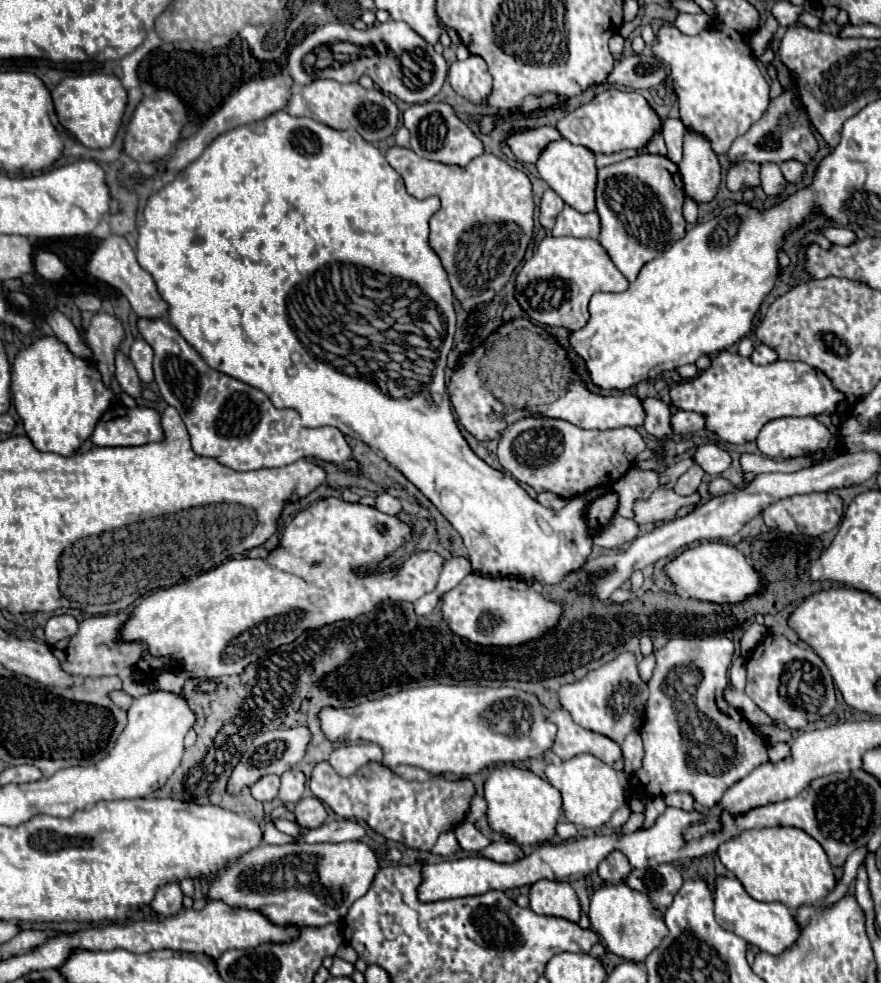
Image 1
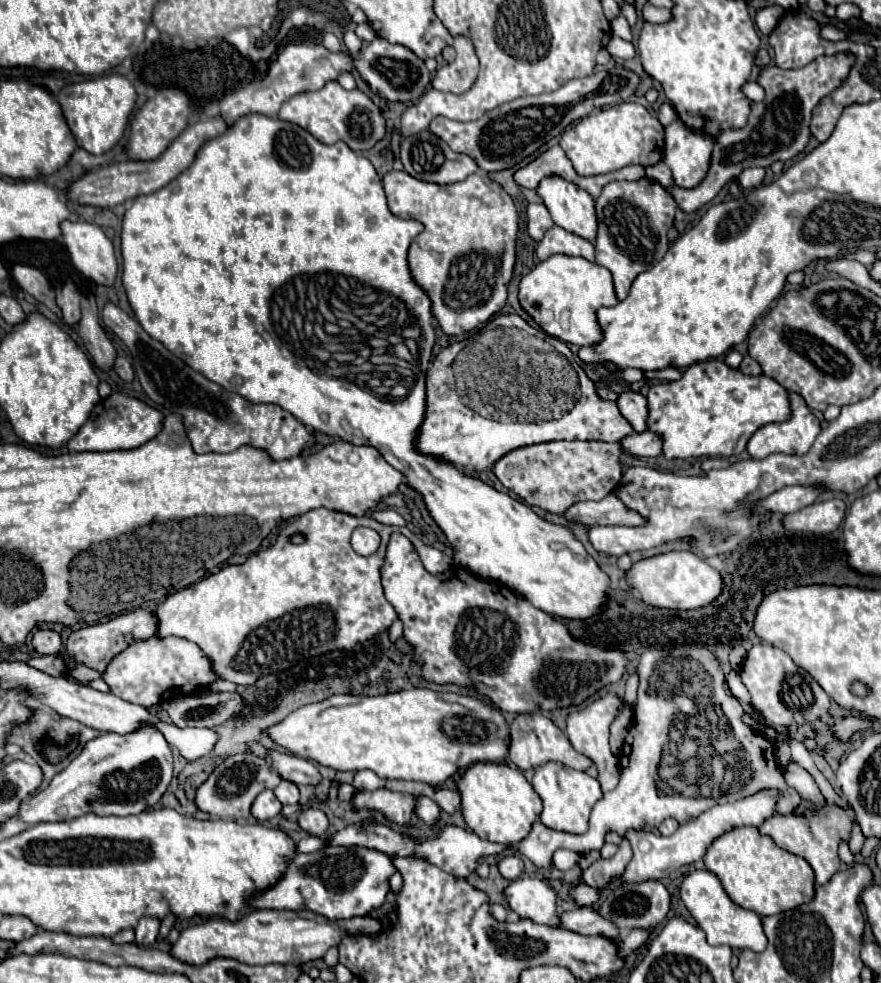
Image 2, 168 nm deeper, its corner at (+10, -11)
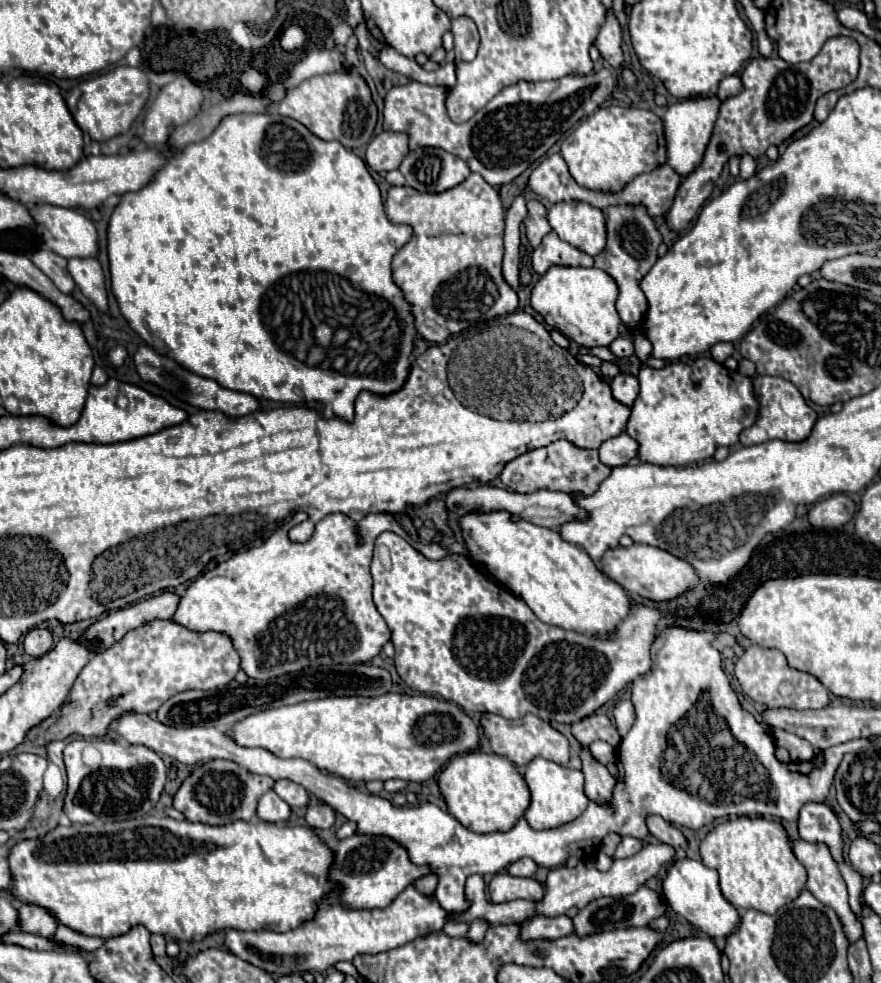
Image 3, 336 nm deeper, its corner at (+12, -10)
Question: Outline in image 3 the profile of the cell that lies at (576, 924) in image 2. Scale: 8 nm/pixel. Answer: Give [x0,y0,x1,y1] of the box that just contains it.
[521,914,575,940]

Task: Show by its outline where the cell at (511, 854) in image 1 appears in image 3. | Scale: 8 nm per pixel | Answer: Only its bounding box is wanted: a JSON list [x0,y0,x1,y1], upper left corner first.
[507,858,537,876]

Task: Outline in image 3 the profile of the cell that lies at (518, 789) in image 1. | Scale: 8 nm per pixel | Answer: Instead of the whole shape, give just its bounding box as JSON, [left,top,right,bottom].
[439,752,531,834]

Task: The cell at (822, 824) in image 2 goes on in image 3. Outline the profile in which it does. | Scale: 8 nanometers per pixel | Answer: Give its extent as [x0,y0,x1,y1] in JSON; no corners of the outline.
[793,838,863,942]

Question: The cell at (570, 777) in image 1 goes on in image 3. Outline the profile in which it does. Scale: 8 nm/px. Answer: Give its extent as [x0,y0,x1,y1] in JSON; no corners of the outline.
[525,758,589,830]

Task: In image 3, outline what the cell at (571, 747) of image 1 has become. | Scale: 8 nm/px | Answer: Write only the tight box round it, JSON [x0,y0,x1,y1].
[479,714,569,766]

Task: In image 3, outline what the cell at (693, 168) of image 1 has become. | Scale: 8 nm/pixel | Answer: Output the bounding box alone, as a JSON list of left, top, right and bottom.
[663,96,721,178]

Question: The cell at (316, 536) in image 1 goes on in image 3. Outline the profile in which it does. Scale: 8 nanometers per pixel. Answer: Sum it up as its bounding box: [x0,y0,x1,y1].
[171,512,447,680]

